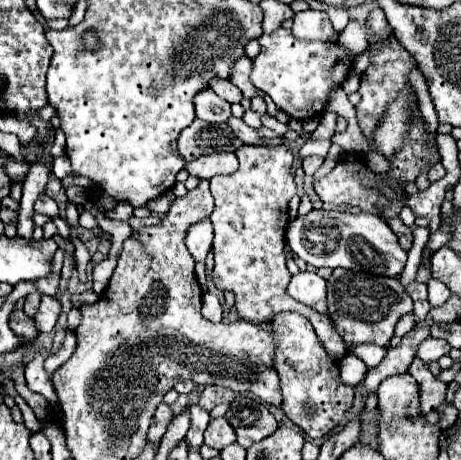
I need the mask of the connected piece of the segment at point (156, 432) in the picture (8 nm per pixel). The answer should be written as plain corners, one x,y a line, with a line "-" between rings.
160,404
156,414
154,414
154,420
150,424
150,430
148,430
148,442
150,444
158,444
162,440
170,420
172,420
172,408
168,404

